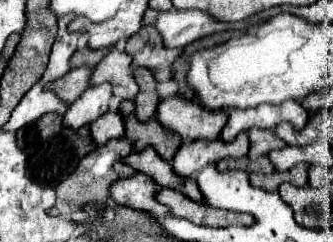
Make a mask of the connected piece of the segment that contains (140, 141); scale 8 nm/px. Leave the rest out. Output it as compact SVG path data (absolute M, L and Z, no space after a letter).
M122 101L118 107L118 113L124 117L126 133L124 137L132 143L134 151L144 149L146 145L152 145L164 161L170 161L180 147L180 139L172 133L168 133L156 119L150 119L146 123L140 123L134 117L134 103L132 101Z

